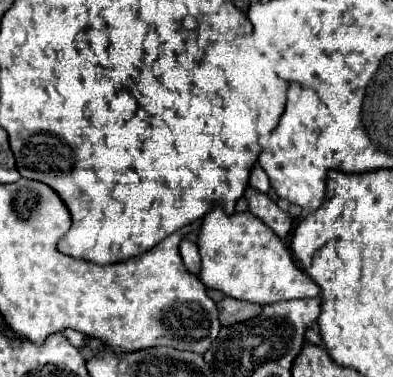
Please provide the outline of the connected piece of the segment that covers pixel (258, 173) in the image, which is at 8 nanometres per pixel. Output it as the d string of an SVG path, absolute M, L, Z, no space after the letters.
M259 164L251 170L249 186L251 186L251 188L255 188L255 190L259 190L259 192L267 192L267 190L269 190L269 178L267 178L267 174L261 170L261 166L259 166Z

